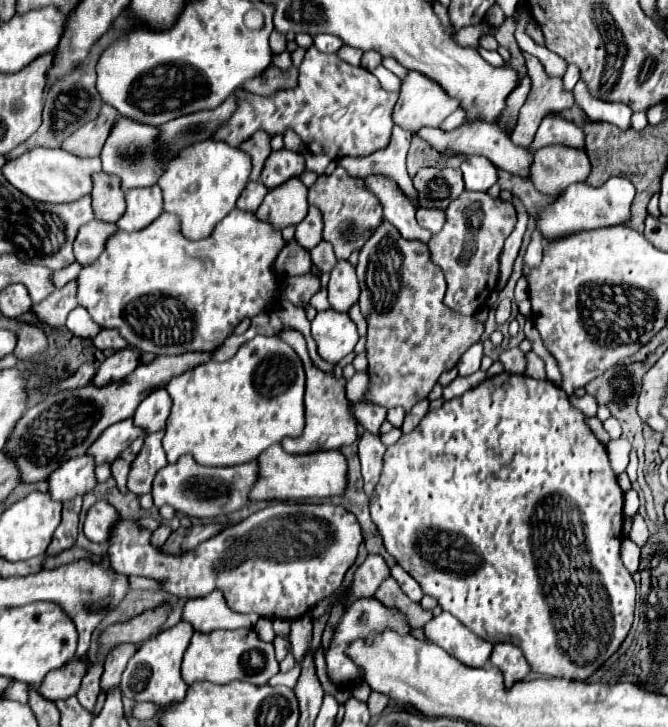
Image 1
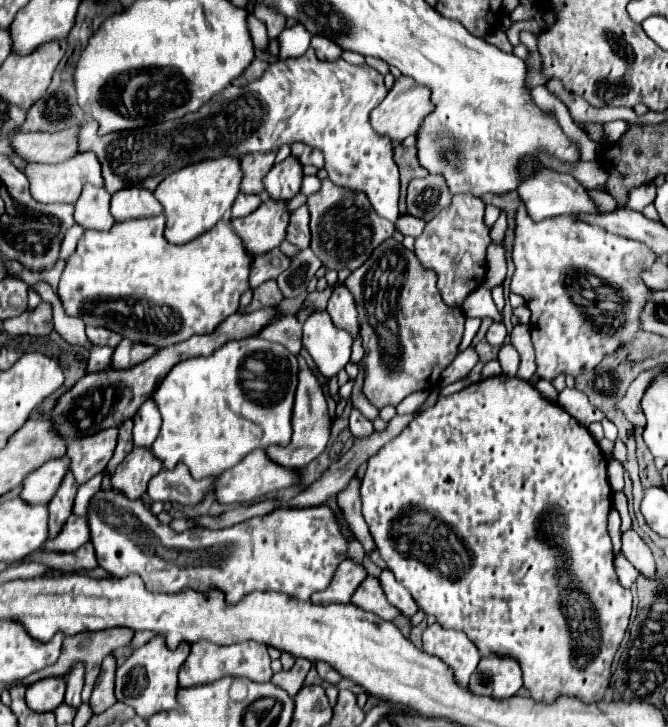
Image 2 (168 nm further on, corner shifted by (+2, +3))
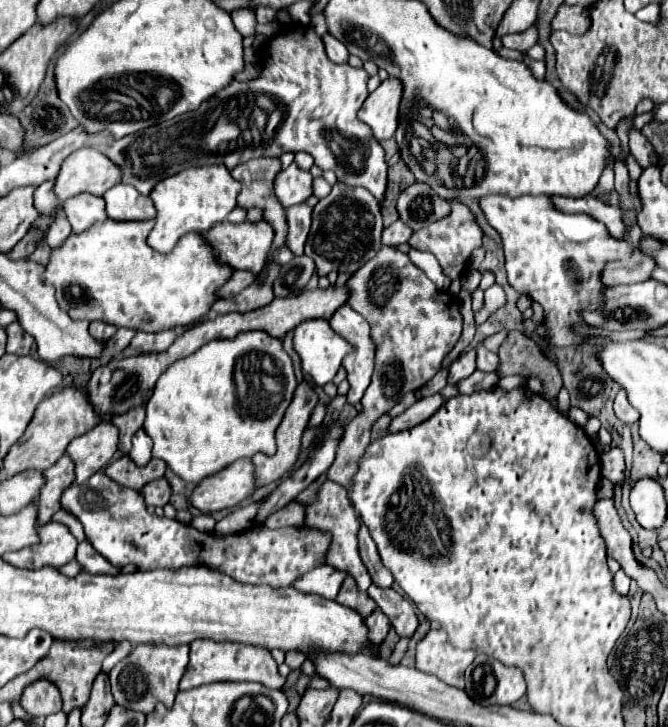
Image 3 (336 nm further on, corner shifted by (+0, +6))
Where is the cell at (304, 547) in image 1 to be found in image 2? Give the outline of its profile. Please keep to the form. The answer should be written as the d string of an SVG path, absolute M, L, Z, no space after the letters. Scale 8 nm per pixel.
M97 492L89 504L91 542L101 568L117 578L139 574L149 592L173 594L185 588L197 588L197 592L221 588L229 604L257 590L285 592L297 596L297 600L309 600L313 592L325 590L333 572L345 560L345 548L349 548L337 520L337 514L325 504L317 508L281 506L231 528L191 528L177 534L161 524L141 500L129 500L121 492Z

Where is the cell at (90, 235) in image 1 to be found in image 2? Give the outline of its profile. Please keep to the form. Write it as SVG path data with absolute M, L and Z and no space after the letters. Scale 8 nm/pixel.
M75 224L73 228L69 228L69 232L65 234L63 244L61 244L61 258L63 258L63 260L67 260L67 258L75 252L77 240L79 240L83 234L85 234L85 228L81 228L79 224Z

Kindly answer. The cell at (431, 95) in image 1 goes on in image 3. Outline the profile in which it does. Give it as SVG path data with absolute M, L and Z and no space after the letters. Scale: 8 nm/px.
M387 77L373 93L369 93L357 113L357 117L371 127L377 141L391 139L397 129L401 91L401 83L395 77Z

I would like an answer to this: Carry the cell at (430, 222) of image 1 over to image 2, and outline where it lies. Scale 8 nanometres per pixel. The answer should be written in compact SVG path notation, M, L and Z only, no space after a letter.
M407 214L407 216L403 216L403 218L399 218L399 220L395 222L395 228L401 230L405 236L413 236L413 238L417 238L417 236L421 236L421 232L425 230L425 224L427 224L425 220Z

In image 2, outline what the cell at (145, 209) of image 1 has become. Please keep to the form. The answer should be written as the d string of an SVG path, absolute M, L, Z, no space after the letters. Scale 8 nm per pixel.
M123 188L111 198L111 214L117 222L161 214L163 208L147 188Z

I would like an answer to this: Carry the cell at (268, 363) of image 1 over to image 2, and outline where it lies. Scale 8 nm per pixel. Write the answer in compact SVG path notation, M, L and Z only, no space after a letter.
M243 338L231 340L215 350L211 356L189 358L177 364L169 376L153 392L157 402L163 426L153 442L153 454L163 462L165 468L175 468L177 462L183 462L191 476L201 480L205 476L219 476L221 472L233 468L241 456L247 456L255 448L267 448L271 444L289 444L293 428L293 400L297 388L297 358L281 344L267 342L261 338Z

